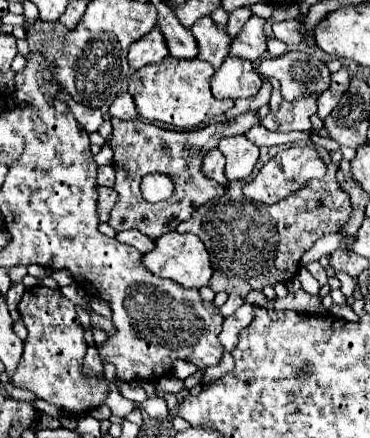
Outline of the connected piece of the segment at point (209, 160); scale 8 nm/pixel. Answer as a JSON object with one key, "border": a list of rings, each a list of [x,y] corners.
{"border":[[[211,151],[203,159],[203,173],[207,177],[215,179],[221,185],[227,185],[227,177],[225,177],[225,157],[219,151]]]}

